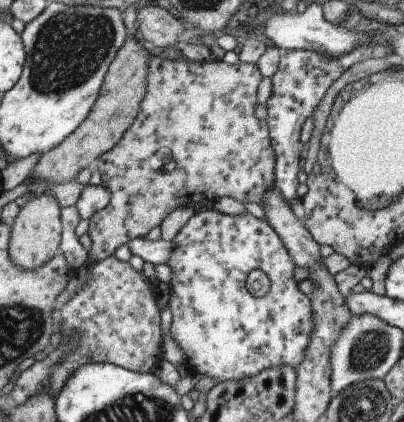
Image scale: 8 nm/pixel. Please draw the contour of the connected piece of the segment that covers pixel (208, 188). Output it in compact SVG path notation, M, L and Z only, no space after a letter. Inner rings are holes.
M160 56L150 57L150 68L148 69L148 84L145 99L142 99L139 113L131 124L131 127L118 140L117 148L111 150L99 157L95 162L94 168L99 170L101 174L101 181L109 191L110 200L109 205L95 212L90 217L90 228L88 229L89 237L92 241L91 252L88 257L97 262L114 255L115 249L119 245L132 240L133 238L145 238L145 236L153 229L153 227L162 223L162 221L175 208L192 207L194 209L201 208L203 205L211 206L217 197L229 196L237 199L243 203L244 201L253 201L262 206L264 202L264 195L267 190L275 188L274 185L274 167L276 164L276 153L272 143L270 142L270 133L267 122L265 120L257 119L253 112L255 111L257 103L257 87L264 78L256 64L244 64L237 62L236 64L228 64L222 59L211 59L203 62L196 62L194 60L183 59L182 61L171 62L162 59Z

